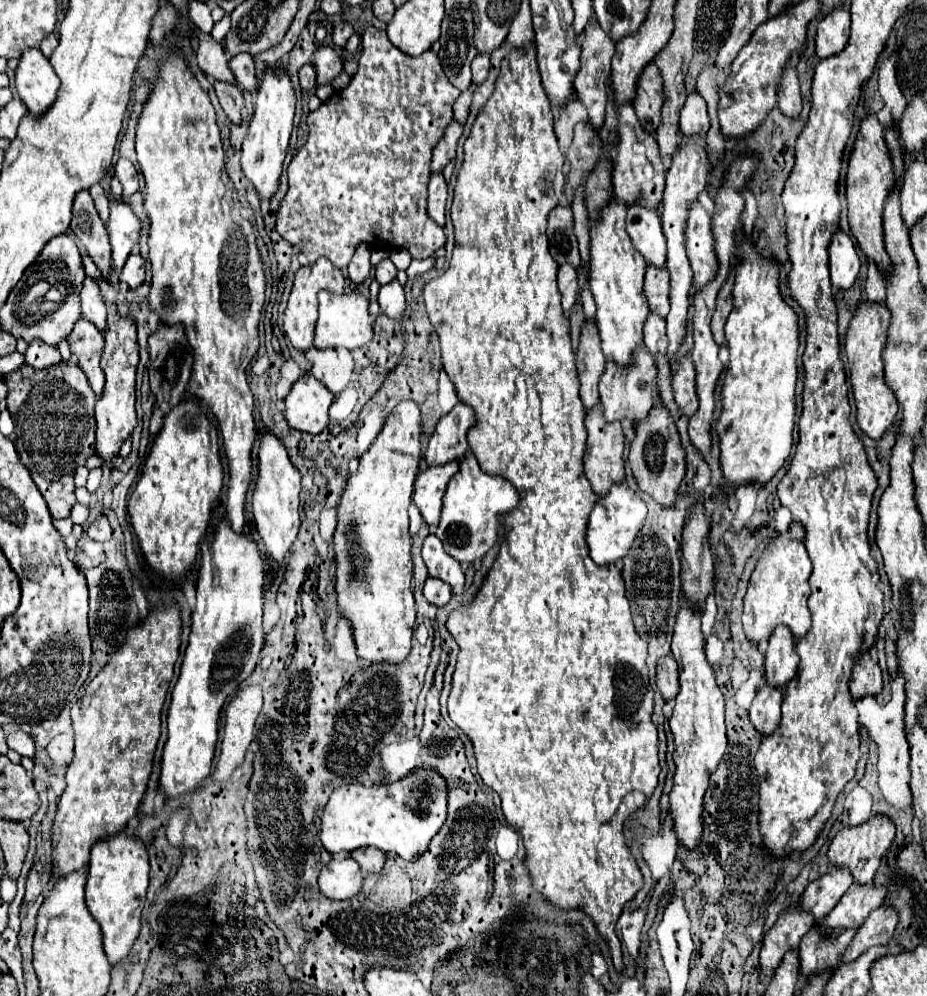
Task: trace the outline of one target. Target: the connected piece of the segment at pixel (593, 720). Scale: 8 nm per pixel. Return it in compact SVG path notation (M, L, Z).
M529 45L529 47L507 53L501 61L501 71L495 81L495 91L491 99L481 107L473 123L473 129L465 141L465 157L463 157L463 165L457 175L455 197L453 197L453 207L451 207L451 219L455 227L455 247L453 247L453 255L449 261L449 269L443 275L429 281L423 289L425 307L429 313L431 325L435 327L439 341L441 341L443 369L453 381L459 399L471 405L477 415L477 425L471 429L467 437L469 447L485 473L507 479L509 483L515 485L521 497L519 507L513 509L503 519L505 537L501 541L501 551L491 571L487 573L477 597L465 603L465 607L461 603L449 615L449 621L447 621L447 627L451 635L457 639L459 649L461 649L457 657L457 667L453 673L453 689L449 695L449 717L471 739L475 757L477 757L477 771L483 783L501 797L503 815L507 823L523 837L523 845L527 851L525 867L529 871L533 889L537 889L543 895L543 899L555 909L561 909L561 911L579 909L587 913L591 921L595 923L599 935L603 935L603 939L609 945L613 967L617 971L625 971L625 963L621 955L621 941L615 933L615 923L625 903L631 901L635 893L643 887L643 873L625 839L625 821L647 805L649 797L653 795L657 787L657 777L661 773L659 755L657 755L659 739L657 739L657 727L651 721L653 689L649 687L647 665L645 665L647 641L641 639L633 627L629 601L625 597L625 585L623 585L623 577L619 569L615 565L609 565L609 567L595 565L595 561L589 557L589 549L585 541L587 519L595 507L597 495L591 491L591 485L583 471L583 451L585 451L585 441L587 441L587 433L583 427L585 409L579 399L579 379L577 379L577 369L575 369L575 353L571 349L571 339L569 339L569 319L563 315L561 301L559 301L561 295L557 291L557 267L559 265L553 261L549 253L549 243L545 235L547 215L551 213L553 207L557 207L563 201L563 185L565 185L565 175L563 175L565 157L559 151L553 123L555 119L551 113L551 103L545 97L539 71L537 71L537 63L535 63L535 47Z

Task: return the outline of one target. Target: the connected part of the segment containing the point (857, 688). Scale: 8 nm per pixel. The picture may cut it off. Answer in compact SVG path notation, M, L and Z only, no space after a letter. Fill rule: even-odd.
M865 653L859 663L855 665L855 671L851 675L851 681L849 681L849 691L853 695L855 701L867 697L867 695L879 695L883 689L883 683L881 683L881 669L875 661L875 657L871 657L869 653Z

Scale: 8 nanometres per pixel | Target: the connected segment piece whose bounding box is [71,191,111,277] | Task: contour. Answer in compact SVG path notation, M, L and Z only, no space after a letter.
M79 191L79 195L75 195L71 231L85 245L89 257L107 277L111 269L111 245L109 245L107 229L93 207L93 199L89 191Z

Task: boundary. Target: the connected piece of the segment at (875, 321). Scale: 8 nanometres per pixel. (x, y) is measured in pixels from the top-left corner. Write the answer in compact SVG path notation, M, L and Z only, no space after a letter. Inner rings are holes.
M861 303L859 309L853 315L847 339L845 339L845 353L849 359L849 379L853 387L853 397L857 405L857 423L861 431L871 437L873 441L879 441L885 431L893 425L893 419L899 411L897 399L891 393L891 389L885 385L883 379L883 347L887 345L887 329L891 323L891 315L887 307L883 305L871 305L871 303Z

